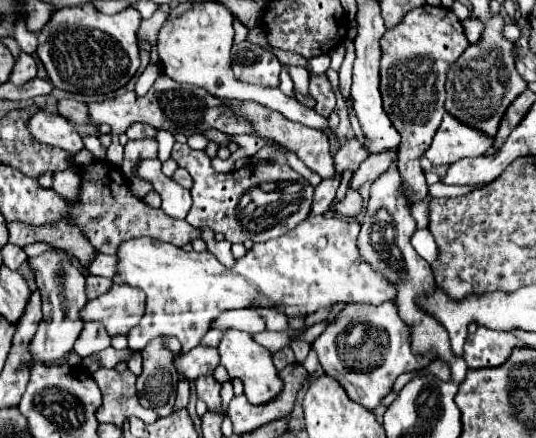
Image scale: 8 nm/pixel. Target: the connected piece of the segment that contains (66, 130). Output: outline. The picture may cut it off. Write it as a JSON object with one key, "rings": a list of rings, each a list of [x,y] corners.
{"rings":[[[36,111],[28,119],[28,131],[34,141],[38,141],[42,145],[60,147],[68,153],[78,153],[84,147],[80,135],[72,127],[72,123],[58,113]]]}

